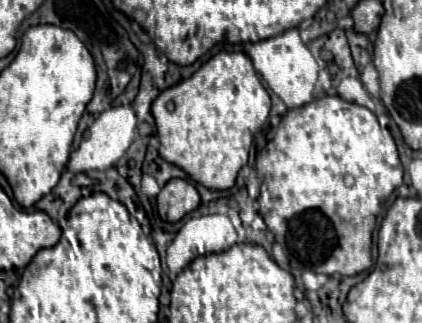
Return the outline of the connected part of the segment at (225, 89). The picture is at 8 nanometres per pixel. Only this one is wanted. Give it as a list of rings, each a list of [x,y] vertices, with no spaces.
[[[220,51],[192,77],[164,89],[152,103],[160,157],[184,169],[196,183],[208,189],[230,189],[238,171],[248,163],[254,135],[270,113],[270,95],[262,87],[246,53]]]

